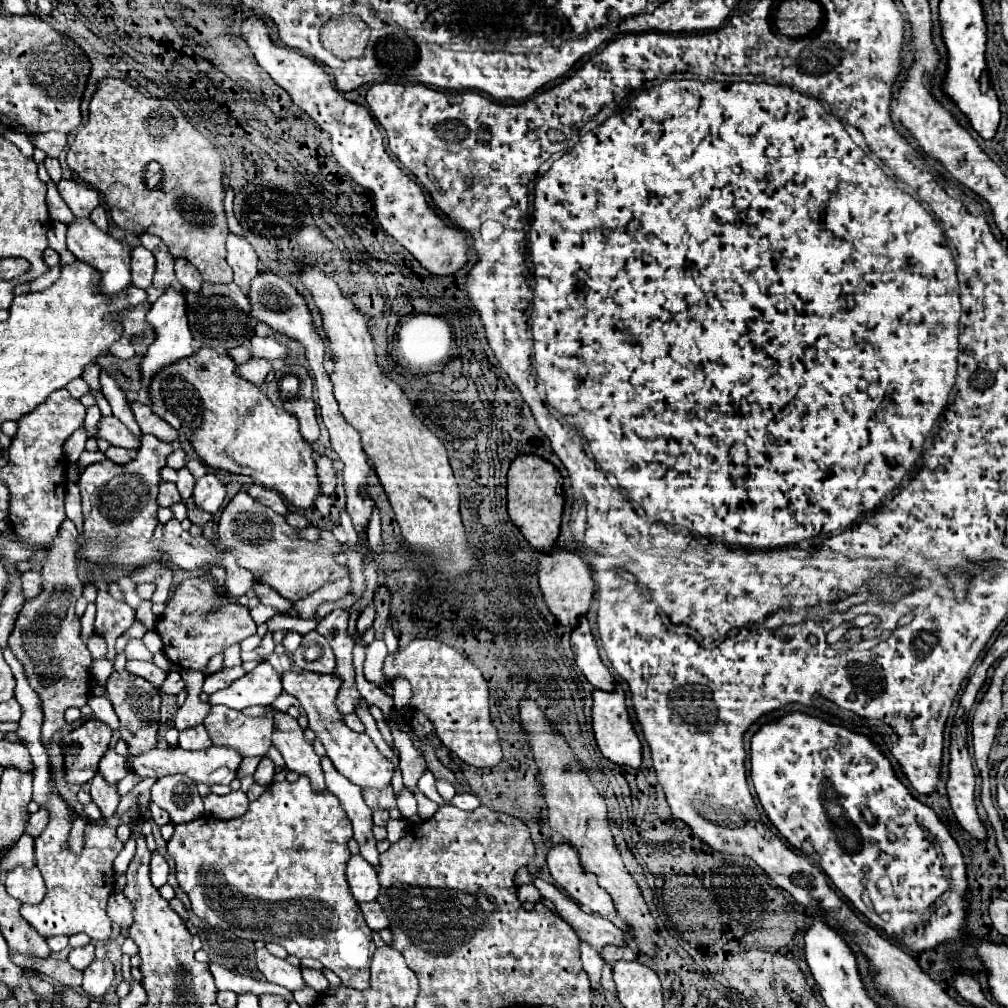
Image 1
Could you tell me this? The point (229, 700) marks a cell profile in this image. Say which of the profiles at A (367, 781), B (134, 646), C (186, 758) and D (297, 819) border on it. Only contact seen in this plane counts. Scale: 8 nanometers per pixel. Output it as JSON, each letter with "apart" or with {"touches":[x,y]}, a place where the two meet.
{"A":{"touches":[281,682]},"B":"apart","C":"apart","D":"apart"}

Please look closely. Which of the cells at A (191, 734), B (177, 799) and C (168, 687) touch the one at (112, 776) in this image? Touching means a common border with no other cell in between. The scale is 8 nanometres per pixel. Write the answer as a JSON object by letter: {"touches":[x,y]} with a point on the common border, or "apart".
{"A":"apart","B":"apart","C":"apart"}

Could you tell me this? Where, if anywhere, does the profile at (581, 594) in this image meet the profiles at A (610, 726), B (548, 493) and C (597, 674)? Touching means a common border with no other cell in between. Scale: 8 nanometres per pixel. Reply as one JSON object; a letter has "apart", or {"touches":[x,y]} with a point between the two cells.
{"A":"apart","B":{"touches":[545,551]},"C":{"touches":[577,621]}}

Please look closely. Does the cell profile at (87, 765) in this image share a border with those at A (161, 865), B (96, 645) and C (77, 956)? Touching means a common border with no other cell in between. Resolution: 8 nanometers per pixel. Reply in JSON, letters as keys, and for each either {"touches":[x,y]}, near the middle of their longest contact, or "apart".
{"A":"apart","B":"apart","C":"apart"}

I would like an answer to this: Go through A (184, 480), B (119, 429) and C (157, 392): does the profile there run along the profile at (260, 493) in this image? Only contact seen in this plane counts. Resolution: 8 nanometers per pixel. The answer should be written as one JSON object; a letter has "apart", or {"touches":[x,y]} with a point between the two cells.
{"A":"apart","B":"apart","C":{"touches":[273,491]}}

